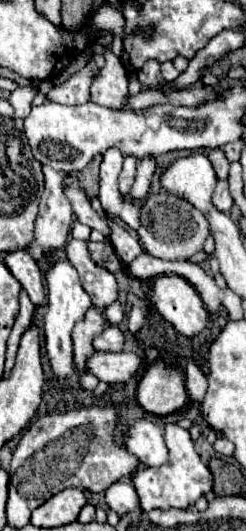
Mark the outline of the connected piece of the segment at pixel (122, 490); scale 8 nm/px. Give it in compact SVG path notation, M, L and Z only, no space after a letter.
M116 481L106 489L106 503L110 509L114 509L118 515L130 513L140 507L138 493L132 485L132 481Z

